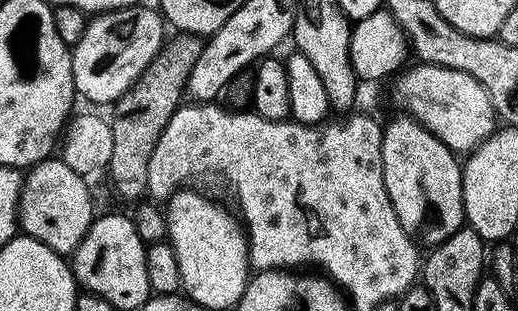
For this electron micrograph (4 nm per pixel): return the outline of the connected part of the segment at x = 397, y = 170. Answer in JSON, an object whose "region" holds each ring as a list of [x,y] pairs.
{"region":[[[399,114],[383,128],[383,177],[389,202],[416,244],[430,250],[464,227],[463,169],[451,152],[424,124]]]}

